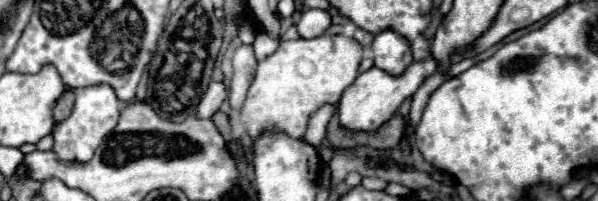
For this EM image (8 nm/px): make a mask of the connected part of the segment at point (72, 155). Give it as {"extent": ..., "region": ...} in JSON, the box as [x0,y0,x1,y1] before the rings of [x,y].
{"extent":[53,84,121,162],"region":[[[99,84],[99,86],[75,88],[73,112],[65,120],[57,122],[53,128],[53,140],[55,140],[53,152],[59,156],[59,160],[89,162],[97,146],[103,142],[103,138],[117,126],[119,110],[121,110],[121,102],[117,100],[111,86]]]}

